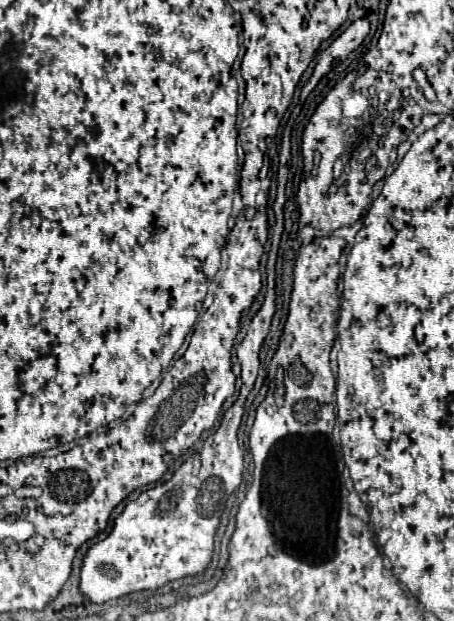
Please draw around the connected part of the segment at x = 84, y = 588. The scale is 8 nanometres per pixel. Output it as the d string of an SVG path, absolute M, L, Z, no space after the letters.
M365 18L355 20L339 38L335 38L329 48L325 48L319 58L317 66L311 74L311 78L301 88L298 104L293 108L289 120L282 132L281 149L279 152L279 170L276 199L273 204L275 212L275 225L271 231L271 250L268 253L266 264L267 273L267 294L263 300L261 310L251 320L249 332L241 346L237 348L237 358L241 362L243 374L243 388L239 392L239 398L235 404L223 414L219 430L213 434L213 440L205 440L201 452L195 459L188 458L179 470L175 470L173 478L157 484L151 490L145 490L137 500L131 500L125 510L115 518L113 528L109 536L97 544L93 544L81 564L81 580L79 588L81 594L93 602L103 604L107 600L115 600L119 596L139 592L139 590L157 590L165 586L167 582L173 582L177 578L203 574L205 568L211 562L213 556L213 544L215 544L215 532L219 528L221 512L225 508L227 494L231 494L241 484L241 472L243 472L243 452L237 442L237 430L243 416L243 404L249 394L249 390L255 384L257 370L259 370L259 350L261 344L269 332L271 318L276 311L275 293L275 265L277 253L284 232L284 204L286 201L286 183L288 163L291 158L291 132L296 118L300 114L303 104L311 94L311 90L317 86L317 82L343 58L347 58L369 34L369 22Z

